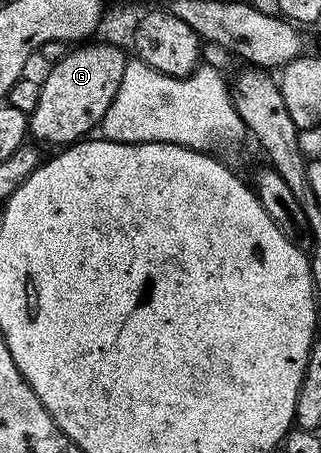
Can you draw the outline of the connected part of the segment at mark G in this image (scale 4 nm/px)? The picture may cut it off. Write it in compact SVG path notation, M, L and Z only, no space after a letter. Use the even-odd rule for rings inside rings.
M88 42L65 51L63 58L47 69L48 77L40 84L40 97L28 118L31 139L36 139L37 145L60 144L56 146L71 146L85 139L114 102L128 61L125 49L103 42Z

